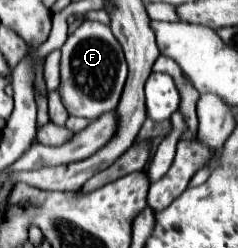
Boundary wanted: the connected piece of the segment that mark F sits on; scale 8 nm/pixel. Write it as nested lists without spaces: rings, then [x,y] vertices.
[[[85,19],[61,47],[61,85],[59,95],[69,115],[89,121],[113,111],[119,103],[127,79],[127,63],[121,43],[111,33],[109,25]]]

